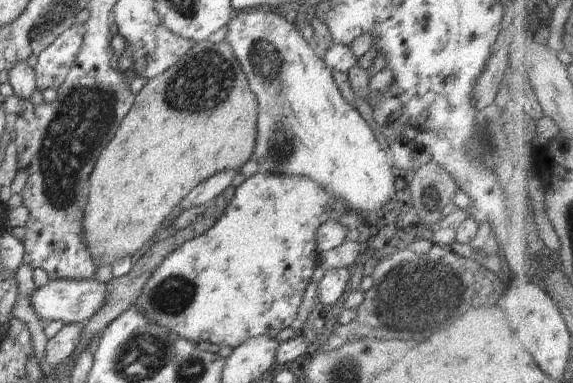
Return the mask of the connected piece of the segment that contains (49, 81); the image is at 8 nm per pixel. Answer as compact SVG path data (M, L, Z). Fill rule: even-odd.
M83 25L71 26L60 36L53 40L41 54L37 55L35 65L36 86L39 91L46 88L57 88L63 84L71 64L75 61L81 42L83 41L85 28Z

